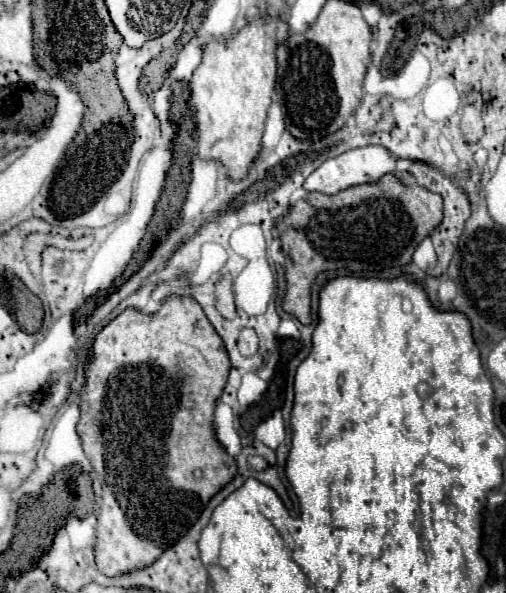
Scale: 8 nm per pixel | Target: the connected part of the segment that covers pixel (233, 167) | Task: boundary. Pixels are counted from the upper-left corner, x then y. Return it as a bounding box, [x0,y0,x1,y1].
[188,18,288,180]

